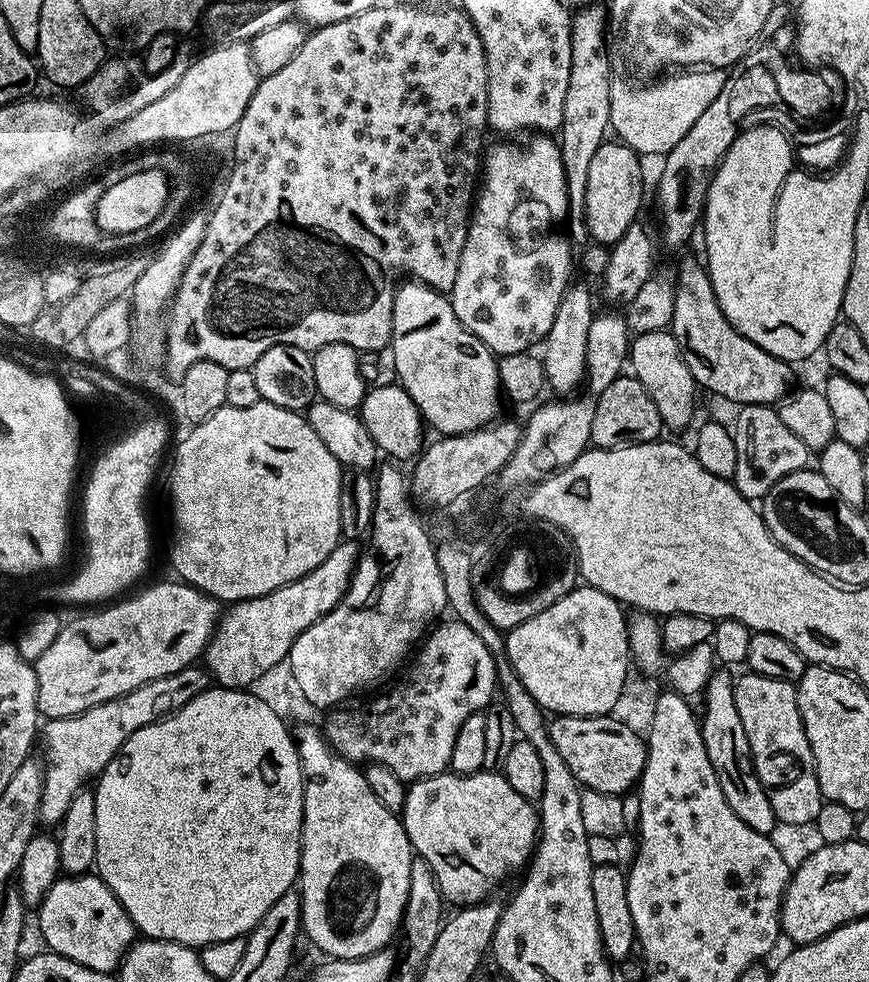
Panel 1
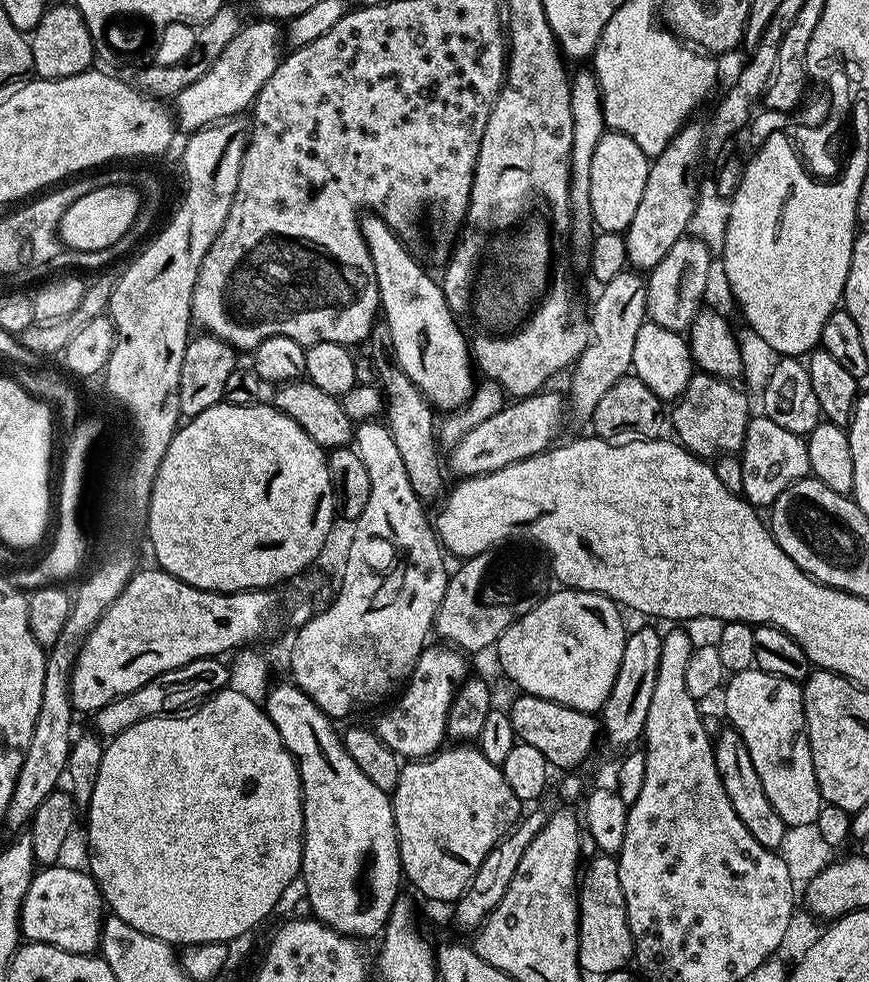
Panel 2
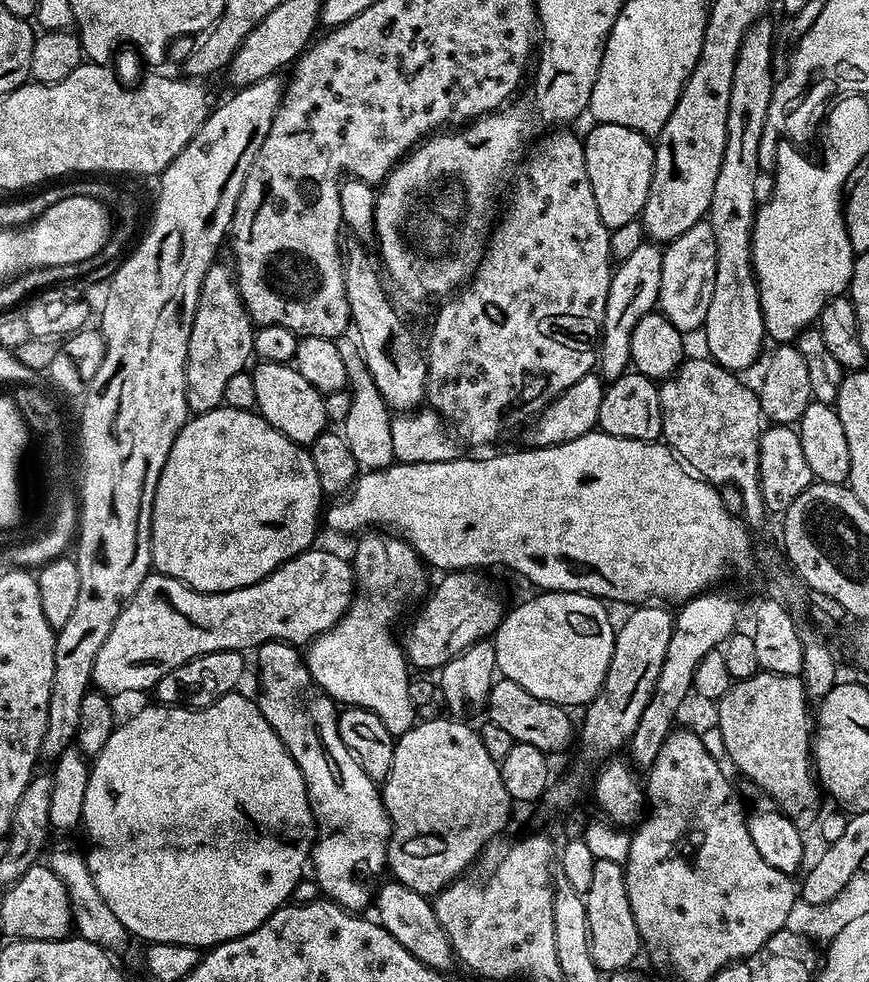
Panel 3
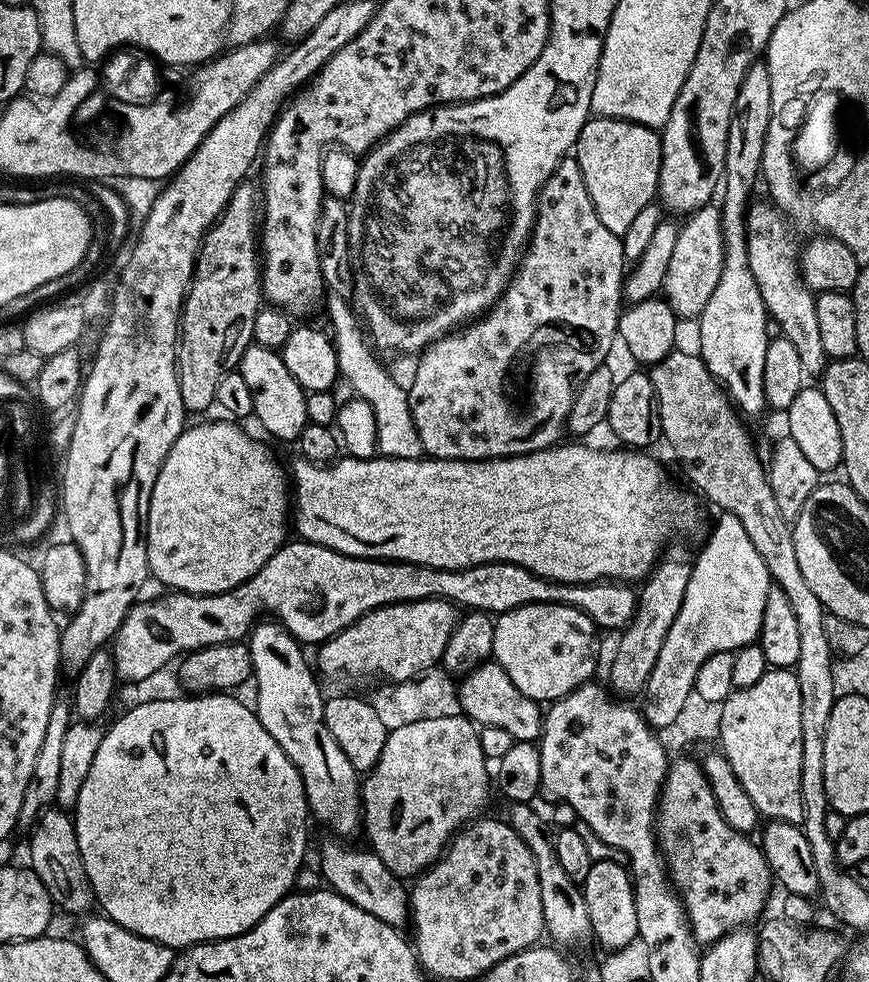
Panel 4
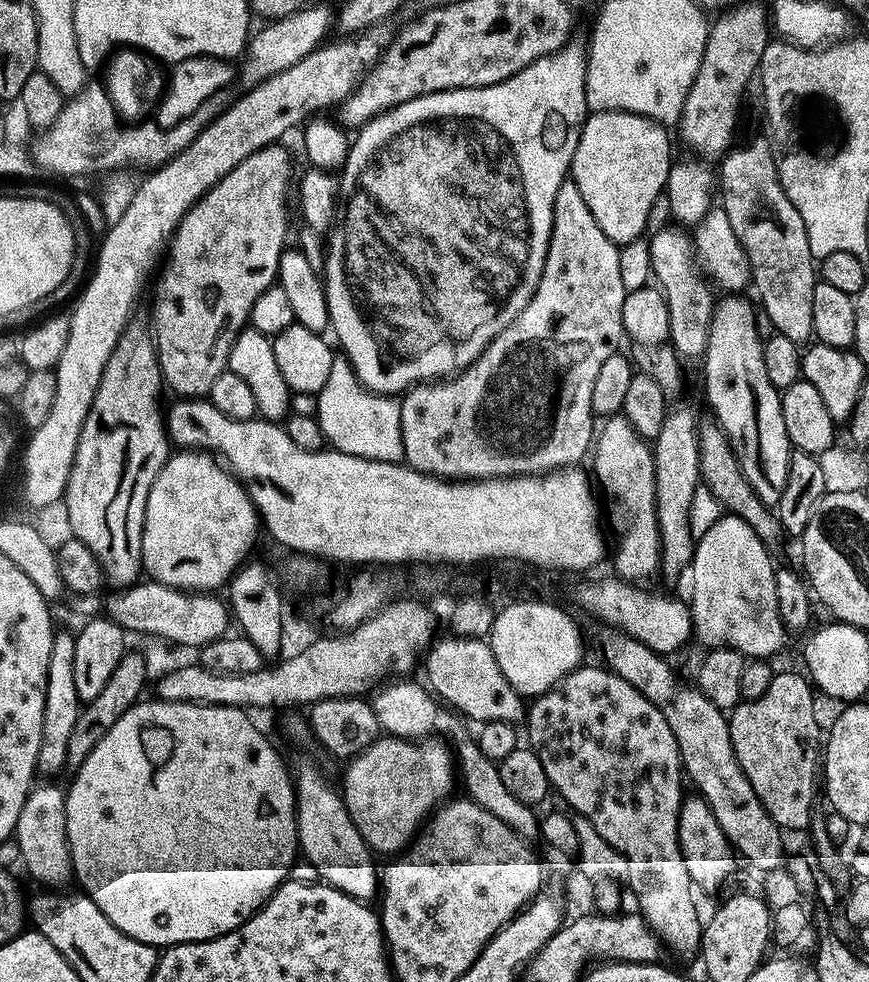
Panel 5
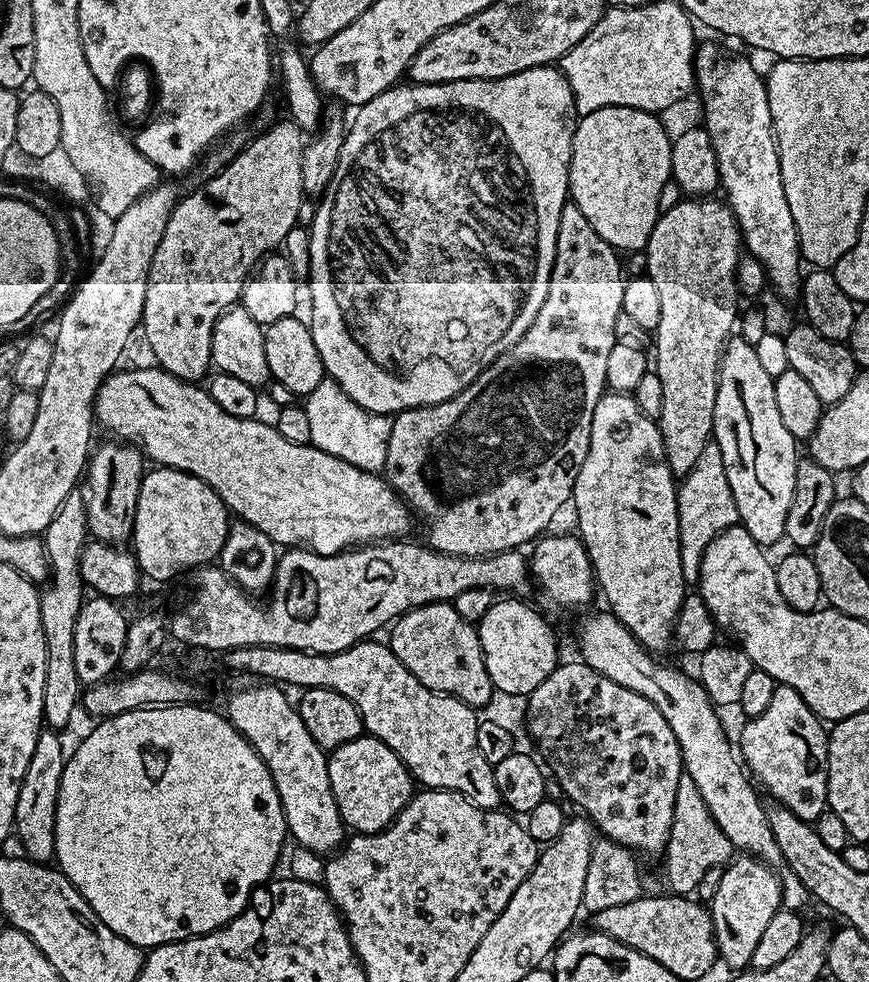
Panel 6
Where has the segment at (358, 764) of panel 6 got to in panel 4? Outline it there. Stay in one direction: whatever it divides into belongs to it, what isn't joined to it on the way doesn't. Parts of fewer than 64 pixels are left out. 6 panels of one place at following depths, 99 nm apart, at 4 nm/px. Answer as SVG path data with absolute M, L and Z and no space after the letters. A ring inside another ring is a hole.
M467 716L426 718L389 731L382 758L363 777L360 789L362 828L368 831L371 851L395 876L419 876L439 860L457 832L483 813L480 811L488 804L488 784L490 788L490 761L482 754L477 725Z

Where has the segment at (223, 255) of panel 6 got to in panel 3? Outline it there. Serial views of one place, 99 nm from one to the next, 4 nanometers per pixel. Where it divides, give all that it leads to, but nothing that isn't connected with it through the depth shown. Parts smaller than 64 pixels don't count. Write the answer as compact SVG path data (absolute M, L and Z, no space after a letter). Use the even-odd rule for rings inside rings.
M214 262L202 282L202 290L198 298L198 306L194 314L194 322L188 339L188 362L184 366L186 374L186 402L189 413L201 416L210 410L221 407L224 404L226 386L234 374L245 371L249 367L248 359L253 359L252 337L254 325L248 317L247 310L240 297L240 291L236 288L236 277L233 269L221 262Z

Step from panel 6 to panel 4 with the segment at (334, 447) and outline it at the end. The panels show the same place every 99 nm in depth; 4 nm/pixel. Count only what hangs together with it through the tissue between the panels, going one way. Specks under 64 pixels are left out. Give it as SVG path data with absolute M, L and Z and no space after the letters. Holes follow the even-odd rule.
M327 288L325 291L325 310L330 318L330 334L335 346L339 370L348 380L357 397L362 397L372 405L376 414L377 442L379 453L387 459L416 460L423 455L421 439L414 426L413 414L409 408L407 387L396 382L374 358L355 312L350 296L340 290Z

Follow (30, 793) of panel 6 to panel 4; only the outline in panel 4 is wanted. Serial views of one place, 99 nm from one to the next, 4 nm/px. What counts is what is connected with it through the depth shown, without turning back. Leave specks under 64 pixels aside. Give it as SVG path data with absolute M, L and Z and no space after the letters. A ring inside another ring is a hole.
M55 806L50 807L37 818L36 825L30 829L29 836L32 837L28 840L29 861L27 860L27 863L30 865L32 872L38 874L38 878L42 878L42 886L46 886L53 905L59 911L61 908L64 912L91 913L94 908L94 897L90 886L90 878L86 874L86 866L82 866L82 850L78 850L78 834L73 817L67 811Z

